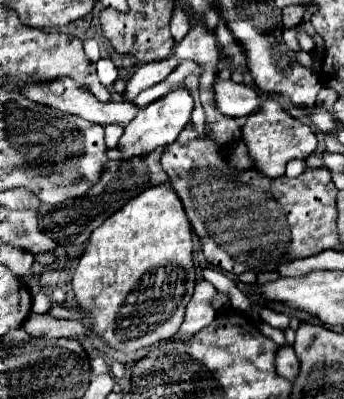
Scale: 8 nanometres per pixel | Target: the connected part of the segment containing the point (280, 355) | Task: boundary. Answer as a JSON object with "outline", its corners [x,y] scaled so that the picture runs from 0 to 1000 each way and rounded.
{"outline":[[[840,862],[817,867],[805,877],[805,892],[799,892],[799,922],[805,922],[805,937],[834,947],[834,952],[852,952],[869,932],[869,902],[852,882],[852,872]]]}

